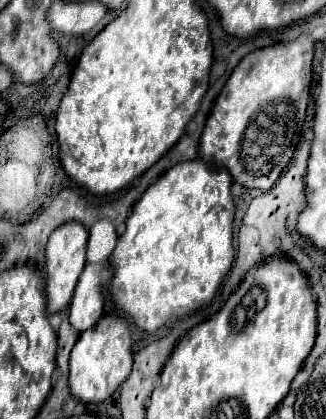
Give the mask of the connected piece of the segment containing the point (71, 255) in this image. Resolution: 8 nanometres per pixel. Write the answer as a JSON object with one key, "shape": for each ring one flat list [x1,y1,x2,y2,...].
{"shape":[[75,221,63,223,51,233,47,249,45,249,45,293,47,293,47,313,49,315,59,313,69,305,75,285,79,281,79,275,85,269,87,239,89,239,89,231,81,223,75,223]]}

